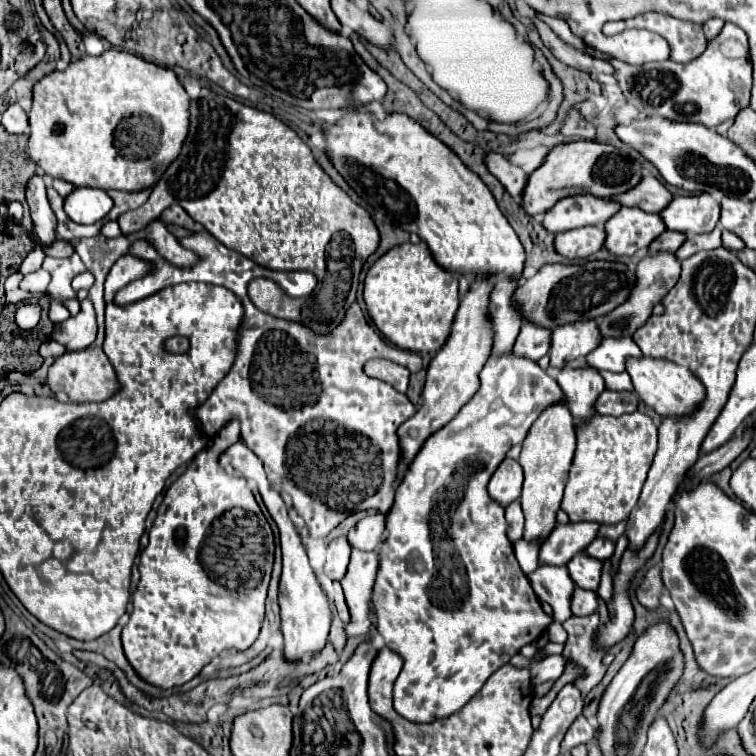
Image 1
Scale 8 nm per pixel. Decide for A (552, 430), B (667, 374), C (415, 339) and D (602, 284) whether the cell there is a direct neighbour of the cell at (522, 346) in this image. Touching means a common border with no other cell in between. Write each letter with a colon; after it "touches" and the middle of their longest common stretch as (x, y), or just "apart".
A: apart
B: apart
C: apart
D: touches (537, 325)

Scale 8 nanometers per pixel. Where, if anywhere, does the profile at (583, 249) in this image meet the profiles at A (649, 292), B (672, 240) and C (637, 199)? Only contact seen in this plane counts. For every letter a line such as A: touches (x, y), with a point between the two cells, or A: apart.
A: apart
B: apart
C: apart

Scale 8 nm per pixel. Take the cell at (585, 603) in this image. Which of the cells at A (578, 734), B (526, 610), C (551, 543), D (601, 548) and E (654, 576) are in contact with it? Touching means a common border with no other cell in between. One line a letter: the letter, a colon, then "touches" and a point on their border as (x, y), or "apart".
A: apart
B: apart
C: apart
D: apart
E: apart

